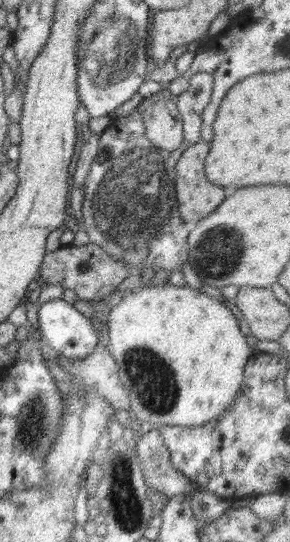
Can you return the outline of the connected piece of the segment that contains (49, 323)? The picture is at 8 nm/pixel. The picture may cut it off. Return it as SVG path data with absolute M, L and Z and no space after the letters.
M61 298L40 304L37 314L40 334L45 338L45 343L48 343L59 355L81 360L89 356L100 342L99 331L95 329L90 317L85 316Z

